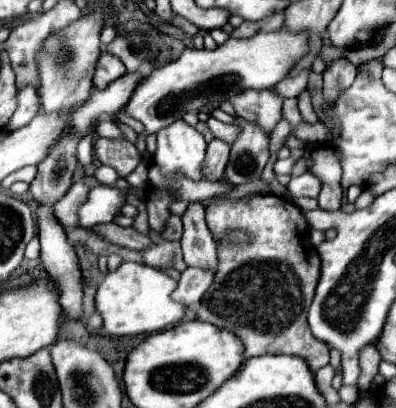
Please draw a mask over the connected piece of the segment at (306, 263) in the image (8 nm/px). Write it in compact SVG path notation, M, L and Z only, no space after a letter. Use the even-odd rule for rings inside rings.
M254 194L244 196L238 200L214 200L206 208L206 222L204 222L204 206L202 202L188 204L184 216L184 234L182 234L182 252L184 262L188 266L200 266L200 268L214 268L218 262L218 270L214 276L212 286L204 292L198 308L198 320L210 322L214 326L220 326L232 334L236 334L244 346L244 358L262 356L262 354L290 354L290 356L302 356L308 362L308 368L312 372L320 370L328 364L330 354L328 346L312 336L306 312L314 298L314 288L320 278L320 258L316 250L308 242L308 224L300 212L298 206L294 206L290 200L274 194ZM228 230L244 230L250 234L252 242L244 248L236 246L220 246L218 260L216 260L216 242L214 238L220 238Z

